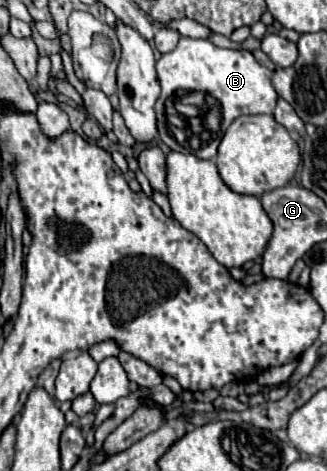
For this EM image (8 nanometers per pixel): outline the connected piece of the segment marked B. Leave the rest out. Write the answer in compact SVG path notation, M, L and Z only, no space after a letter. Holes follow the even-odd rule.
M181 37L175 51L161 55L157 61L157 79L161 85L161 97L155 105L157 113L157 125L159 125L159 139L171 149L179 153L191 153L199 159L213 159L217 155L217 147L221 143L221 137L225 129L239 117L239 115L259 115L259 113L273 113L277 103L277 91L271 81L273 73L263 67L251 51L239 51L239 49L221 49L207 39L191 39ZM177 91L201 91L209 97L213 97L221 107L221 125L217 125L213 131L201 131L197 135L189 135L189 143L181 145L177 143L169 131L167 131L167 119L165 119L165 101L177 93Z

